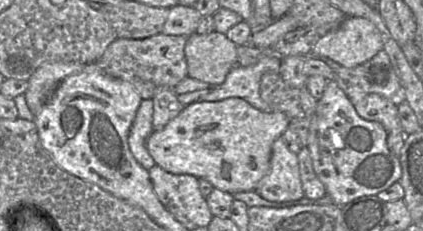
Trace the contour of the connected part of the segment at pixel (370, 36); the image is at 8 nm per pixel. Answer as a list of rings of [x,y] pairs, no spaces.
[[[347,17],[337,28],[320,37],[310,56],[326,57],[343,67],[353,68],[370,60],[383,46],[381,33],[373,22]]]

